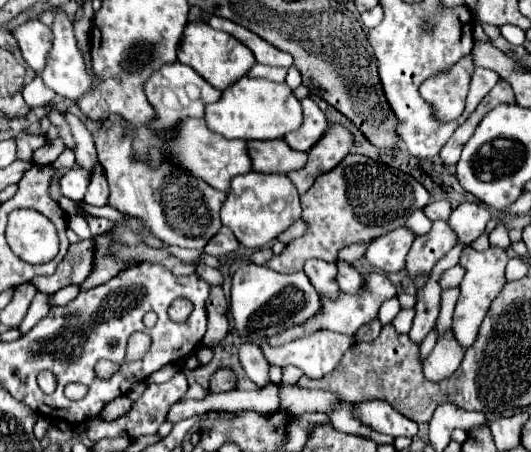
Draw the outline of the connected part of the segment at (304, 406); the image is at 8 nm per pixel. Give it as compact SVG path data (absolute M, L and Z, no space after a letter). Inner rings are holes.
M280 386L280 398L280 410L294 416L304 412L328 412L338 402L332 392L302 390L298 386Z

